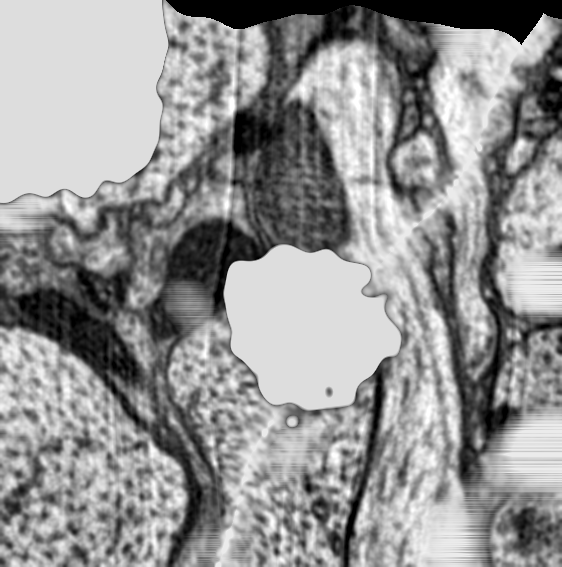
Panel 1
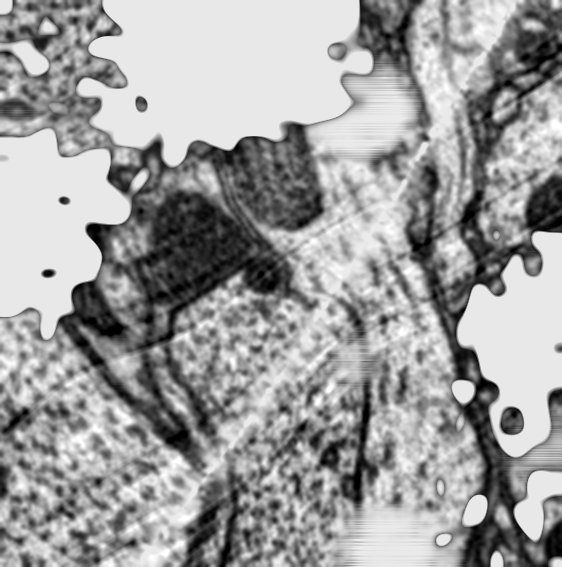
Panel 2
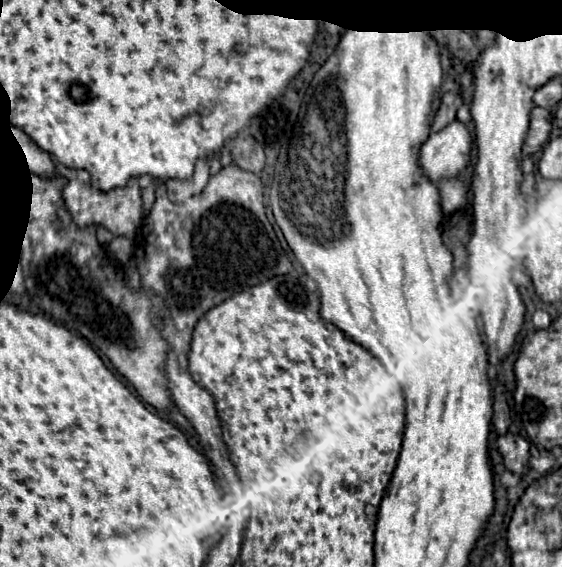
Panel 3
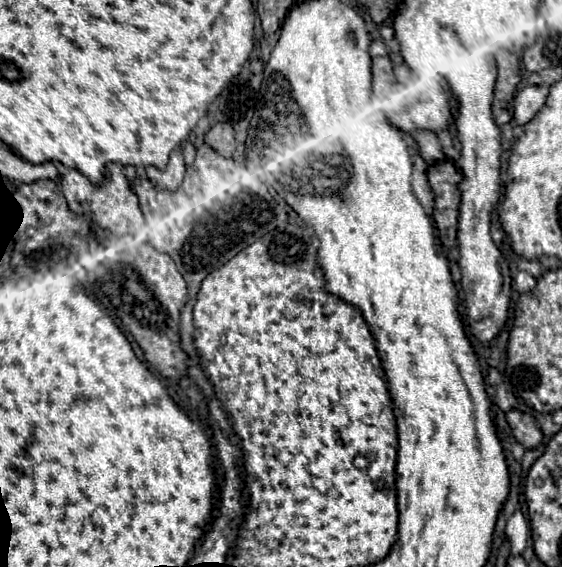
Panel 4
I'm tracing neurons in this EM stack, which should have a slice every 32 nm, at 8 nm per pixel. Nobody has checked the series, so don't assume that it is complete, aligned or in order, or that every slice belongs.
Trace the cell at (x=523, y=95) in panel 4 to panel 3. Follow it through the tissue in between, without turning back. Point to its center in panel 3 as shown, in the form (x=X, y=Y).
(x=556, y=159)

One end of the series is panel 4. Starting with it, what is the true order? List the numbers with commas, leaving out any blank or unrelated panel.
4, 1, 2, 3

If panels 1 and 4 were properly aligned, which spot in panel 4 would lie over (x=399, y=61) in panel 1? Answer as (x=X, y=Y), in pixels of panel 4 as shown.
(x=365, y=12)

